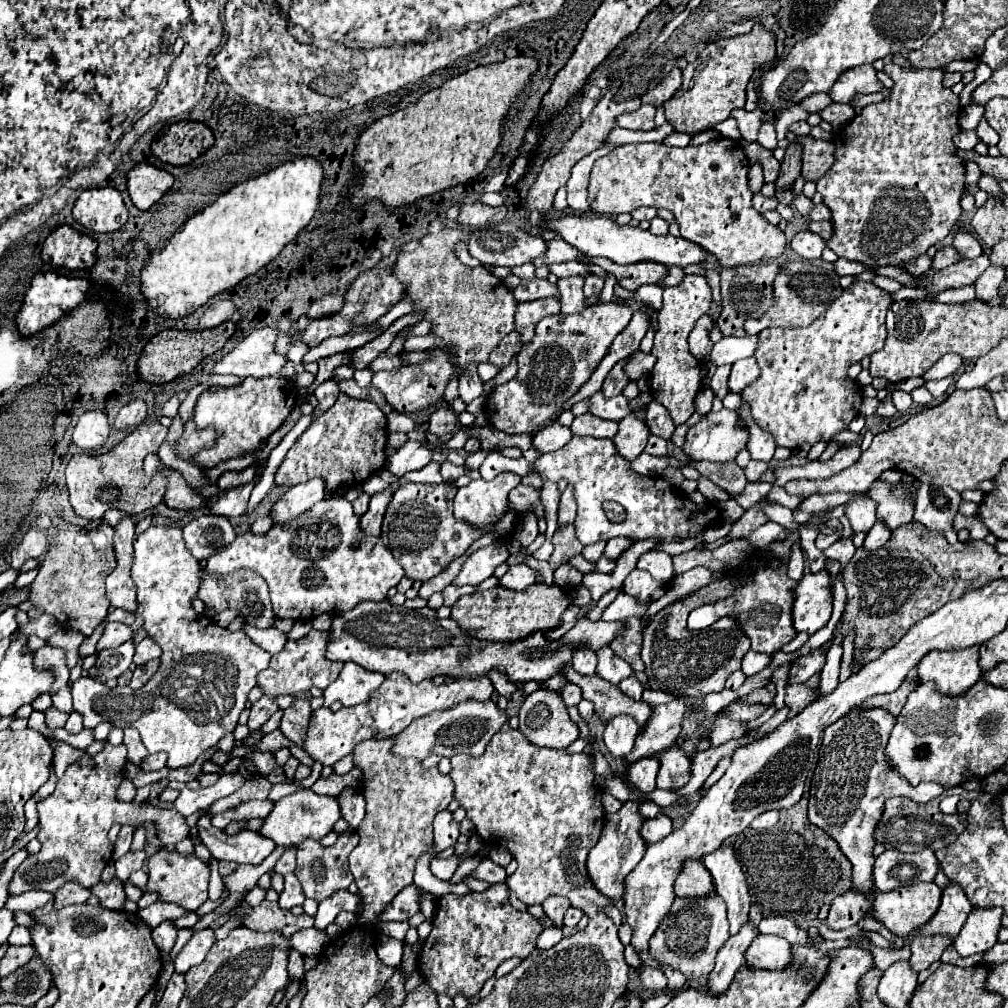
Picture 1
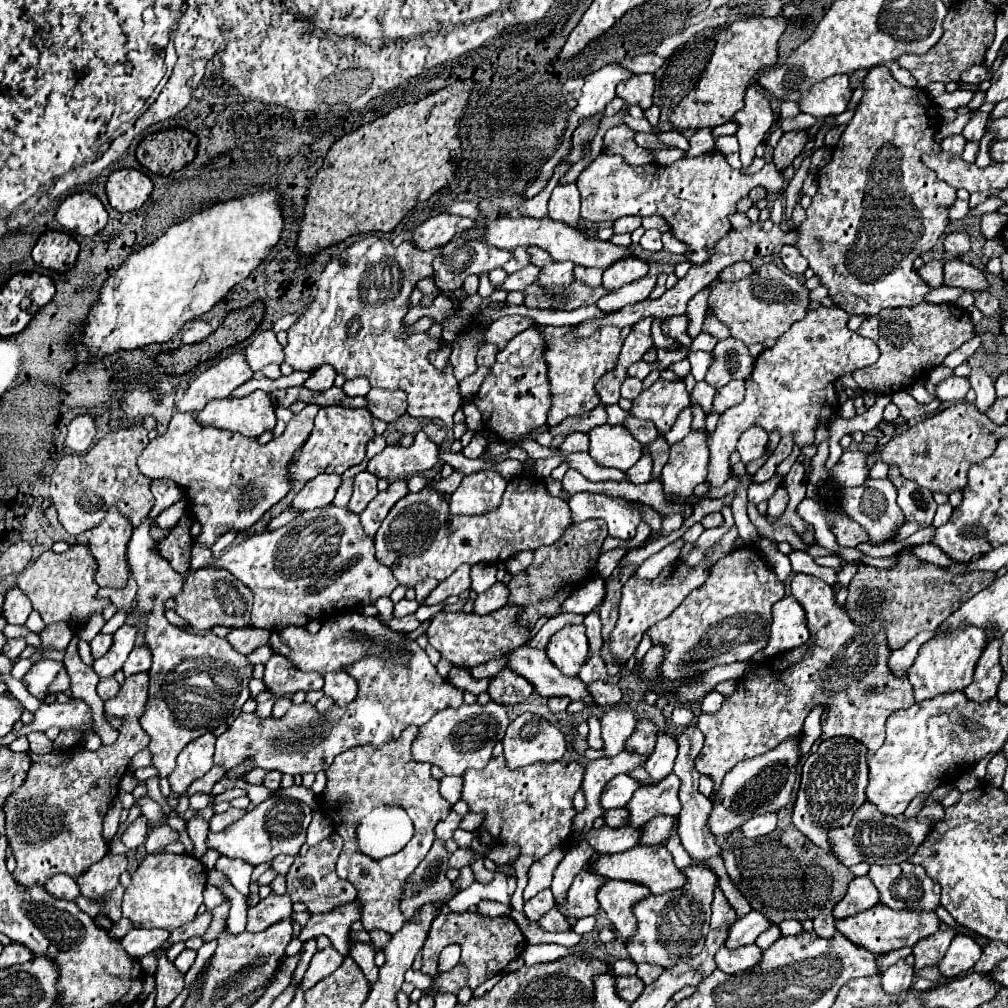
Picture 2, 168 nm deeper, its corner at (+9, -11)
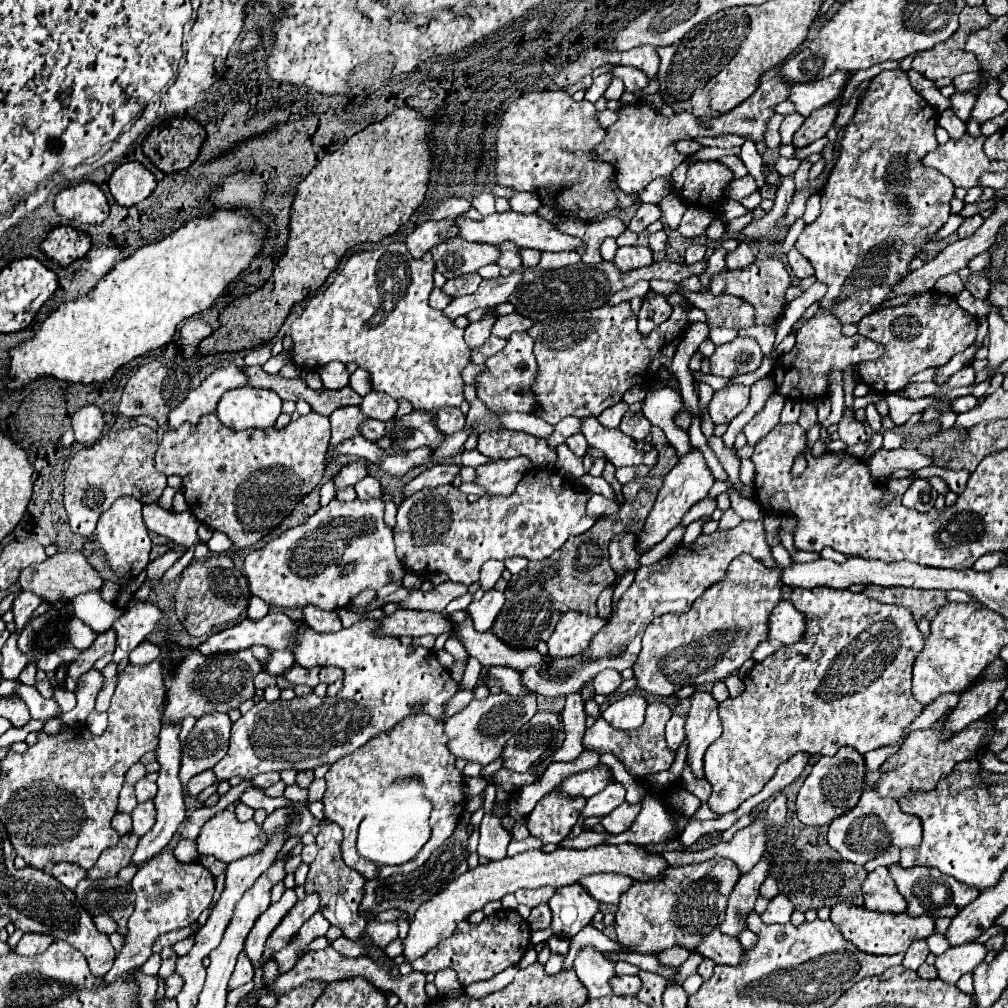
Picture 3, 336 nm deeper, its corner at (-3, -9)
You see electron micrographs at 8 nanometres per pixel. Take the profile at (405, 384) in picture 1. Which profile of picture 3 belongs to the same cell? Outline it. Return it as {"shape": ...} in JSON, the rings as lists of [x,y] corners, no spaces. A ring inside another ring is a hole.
{"shape":[[[376,390],[366,394],[360,404],[360,410],[366,418],[380,420],[380,422],[388,422],[396,414],[396,408],[398,408],[398,404],[392,396],[384,394],[384,392],[376,392]]]}

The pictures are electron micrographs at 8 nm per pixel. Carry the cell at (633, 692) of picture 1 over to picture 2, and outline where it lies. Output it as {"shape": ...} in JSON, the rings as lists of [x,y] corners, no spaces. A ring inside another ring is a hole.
{"shape":[[[598,680],[598,682],[588,684],[588,690],[594,696],[594,702],[598,706],[606,708],[606,710],[616,706],[622,700],[622,692],[620,692],[620,688],[616,684],[608,684],[608,682],[600,682]]]}

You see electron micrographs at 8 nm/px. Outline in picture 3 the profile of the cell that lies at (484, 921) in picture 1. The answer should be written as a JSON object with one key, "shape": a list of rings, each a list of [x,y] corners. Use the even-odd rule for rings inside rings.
{"shape":[[[498,910],[492,916],[486,916],[480,924],[470,924],[468,920],[460,922],[456,932],[440,942],[440,946],[428,950],[424,958],[416,958],[412,964],[414,972],[436,972],[442,968],[452,968],[458,974],[458,980],[462,986],[468,986],[472,982],[490,980],[498,972],[502,972],[508,966],[514,966],[520,962],[520,958],[530,948],[530,926],[528,922],[516,912],[516,910]]]}

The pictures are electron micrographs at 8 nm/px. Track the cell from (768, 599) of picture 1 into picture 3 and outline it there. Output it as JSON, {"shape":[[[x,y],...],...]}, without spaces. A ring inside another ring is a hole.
{"shape":[[[748,554],[738,556],[726,580],[710,586],[686,614],[664,614],[644,632],[642,650],[632,666],[638,688],[670,696],[684,686],[720,682],[736,672],[768,636],[768,616],[782,598],[780,570],[766,568]]]}

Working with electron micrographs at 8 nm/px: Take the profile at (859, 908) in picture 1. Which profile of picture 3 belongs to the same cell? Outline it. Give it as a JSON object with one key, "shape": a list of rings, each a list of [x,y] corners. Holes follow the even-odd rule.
{"shape":[[[878,866],[874,872],[868,874],[864,886],[864,906],[876,912],[904,912],[908,908],[906,898],[896,890],[888,868]]]}

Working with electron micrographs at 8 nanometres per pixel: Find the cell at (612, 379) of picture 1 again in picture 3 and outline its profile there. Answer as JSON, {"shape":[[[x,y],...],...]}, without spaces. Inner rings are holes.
{"shape":[[[648,292],[642,300],[642,308],[638,312],[638,330],[642,334],[652,332],[658,324],[666,322],[672,312],[672,306],[664,294],[658,292]]]}

